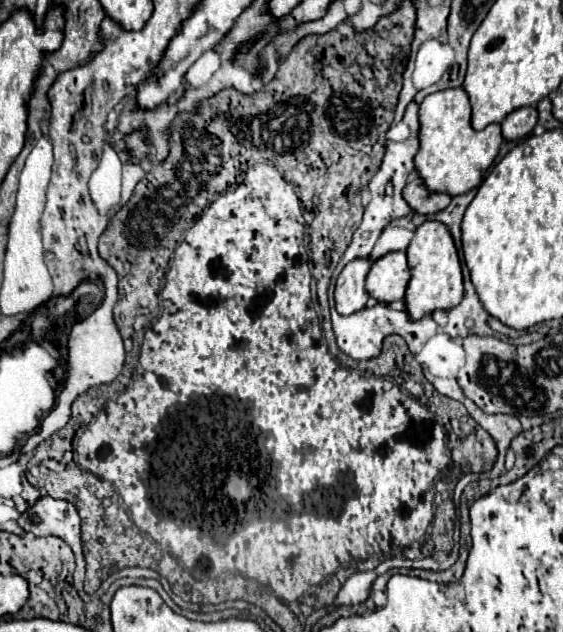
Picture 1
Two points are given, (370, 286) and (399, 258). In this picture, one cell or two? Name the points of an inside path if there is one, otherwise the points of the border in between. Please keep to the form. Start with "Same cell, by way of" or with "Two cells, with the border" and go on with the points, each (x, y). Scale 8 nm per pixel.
Same cell, by way of (386, 275)

